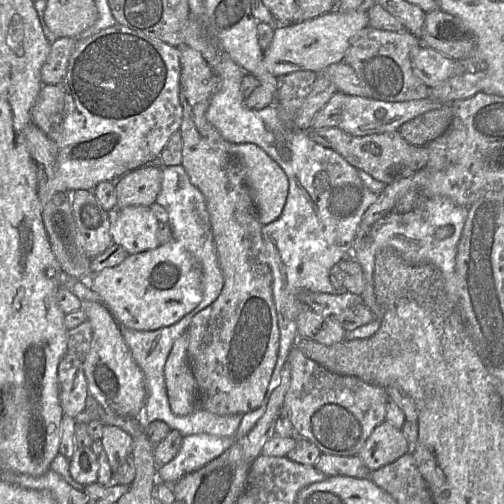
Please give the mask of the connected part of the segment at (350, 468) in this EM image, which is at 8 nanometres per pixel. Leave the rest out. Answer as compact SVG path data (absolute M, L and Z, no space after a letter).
M321 454L314 467L327 477L344 476L366 479L371 474L358 456L342 457Z

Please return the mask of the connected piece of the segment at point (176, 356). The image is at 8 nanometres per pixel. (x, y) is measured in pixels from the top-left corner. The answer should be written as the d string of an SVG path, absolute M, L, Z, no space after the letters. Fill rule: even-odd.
M188 331L173 344L164 367L165 385L171 411L187 416L198 407L197 387L188 360Z

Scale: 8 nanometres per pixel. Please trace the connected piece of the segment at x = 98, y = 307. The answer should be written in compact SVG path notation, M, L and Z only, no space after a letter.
M82 302L80 310L86 313L93 330L91 347L83 361L89 394L117 414L141 417L147 399L145 377L133 359L118 323L108 307L100 302Z

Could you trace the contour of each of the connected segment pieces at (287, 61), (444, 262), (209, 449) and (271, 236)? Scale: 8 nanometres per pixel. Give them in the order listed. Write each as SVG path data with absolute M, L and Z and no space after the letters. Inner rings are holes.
M332 10L288 26L275 26L273 41L263 52L264 65L276 78L300 70L322 73L327 66L344 59L353 37L368 24L367 12L344 13Z
M428 197L423 208L413 212L391 211L381 222L380 238L370 247L361 238L362 261L358 262L365 277L365 289L360 295L364 304L379 318L379 306L374 293L374 269L376 254L383 248L397 252L410 264L432 264L455 286L455 265L459 240L468 216L469 207L461 206L444 197Z
M207 434L185 436L179 453L169 463L158 467L158 481L175 484L185 475L195 472L221 454L235 441L235 438L223 438Z
M192 16L201 26L203 38L215 55L215 70L219 80L211 97L207 120L231 143L253 143L262 148L284 171L288 179L288 194L281 215L273 222L262 225L261 235L266 252L266 261L272 274L272 293L280 333L278 358L275 367L283 367L289 351L298 339L296 320L301 310L307 308L301 304L297 295L302 290L336 294L330 282L331 269L352 252L357 230L367 209L378 199L363 183L358 169L349 164L339 153L317 144L308 132L294 126L286 128L278 116L278 109L270 105L261 110L253 110L246 105L242 95L241 83L246 73L219 46L215 49L206 37L206 28L199 16Z

